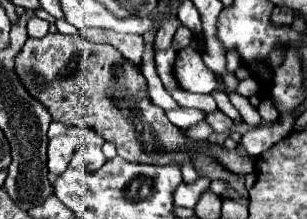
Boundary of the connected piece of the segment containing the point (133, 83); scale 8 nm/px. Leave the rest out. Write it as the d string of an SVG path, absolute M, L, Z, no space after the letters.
M56 33L56 35L46 35L46 37L42 37L42 39L28 39L26 43L24 43L24 47L22 47L22 51L20 51L20 55L16 57L16 73L20 75L20 81L24 83L24 87L28 89L28 93L34 97L34 99L38 99L48 111L50 111L50 115L54 117L54 121L60 121L60 123L66 123L66 125L82 125L82 127L88 127L88 129L94 129L96 133L100 133L106 141L114 141L116 143L116 147L118 147L118 155L122 157L122 159L126 159L126 161L130 161L130 163L148 163L148 165L170 165L170 163L176 163L178 167L182 167L184 165L184 161L186 159L192 159L192 163L194 163L194 157L196 155L210 155L210 157L214 157L224 169L228 169L228 171L232 171L232 173L238 173L238 175L248 175L248 173L252 173L254 171L254 161L252 161L252 157L248 157L248 155L242 155L242 153L238 153L236 149L226 149L226 147L222 147L222 145L214 145L214 143L190 143L190 141L186 141L184 137L182 137L182 133L180 133L180 129L178 127L174 127L168 119L166 119L166 115L164 115L164 111L160 109L160 107L156 107L156 105L152 105L150 103L150 99L148 99L148 95L146 95L146 79L144 79L144 75L140 73L140 71L136 71L130 63L124 63L124 59L120 59L120 53L112 47L112 45L94 45L94 43L86 43L84 39L80 39L80 33L74 33L74 35L60 35L60 33Z

